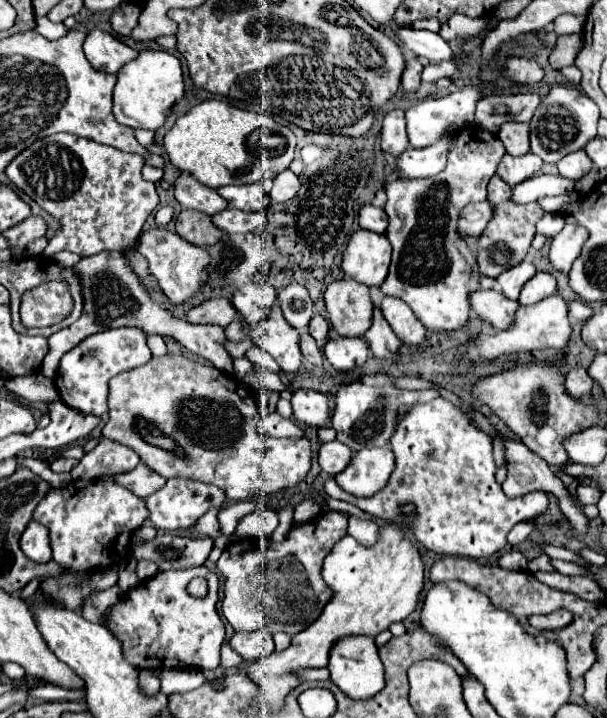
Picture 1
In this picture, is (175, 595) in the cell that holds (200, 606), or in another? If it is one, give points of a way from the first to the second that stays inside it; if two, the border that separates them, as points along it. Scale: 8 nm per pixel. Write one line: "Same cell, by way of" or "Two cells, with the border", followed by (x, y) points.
Same cell, by way of (188, 602)

